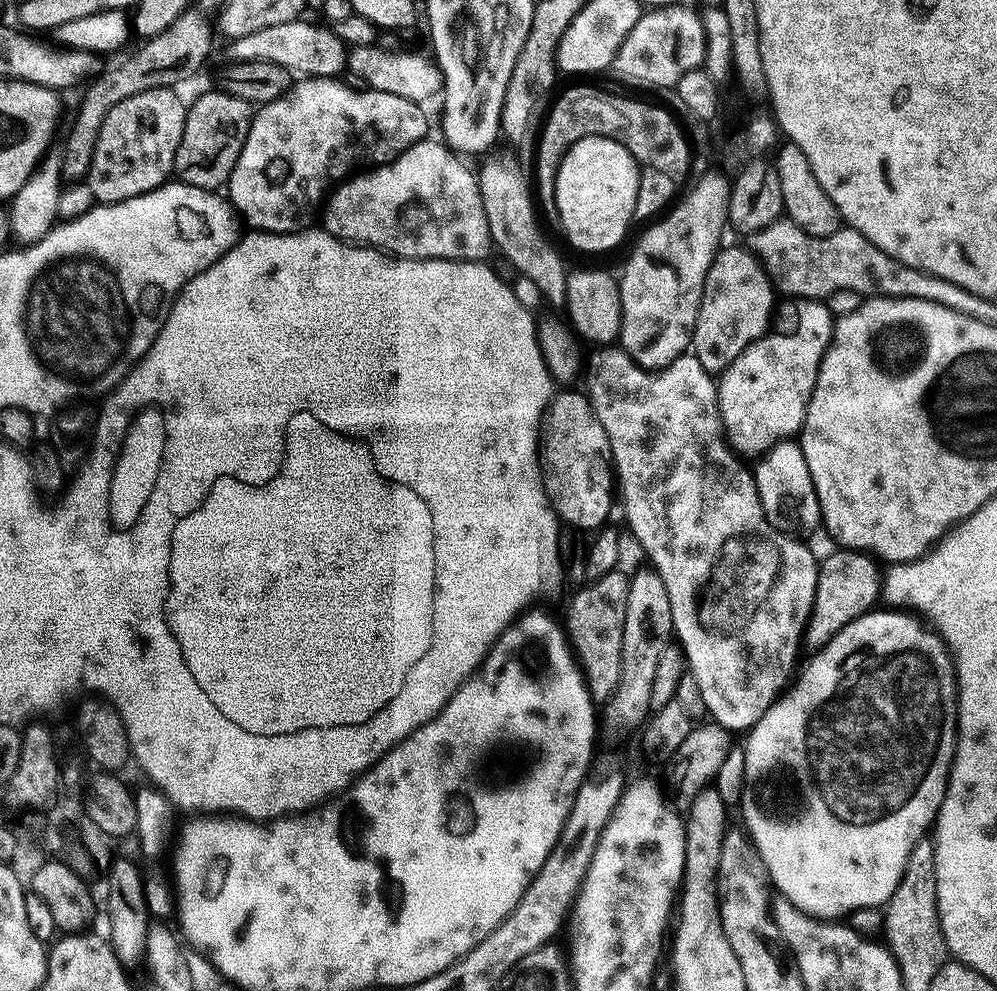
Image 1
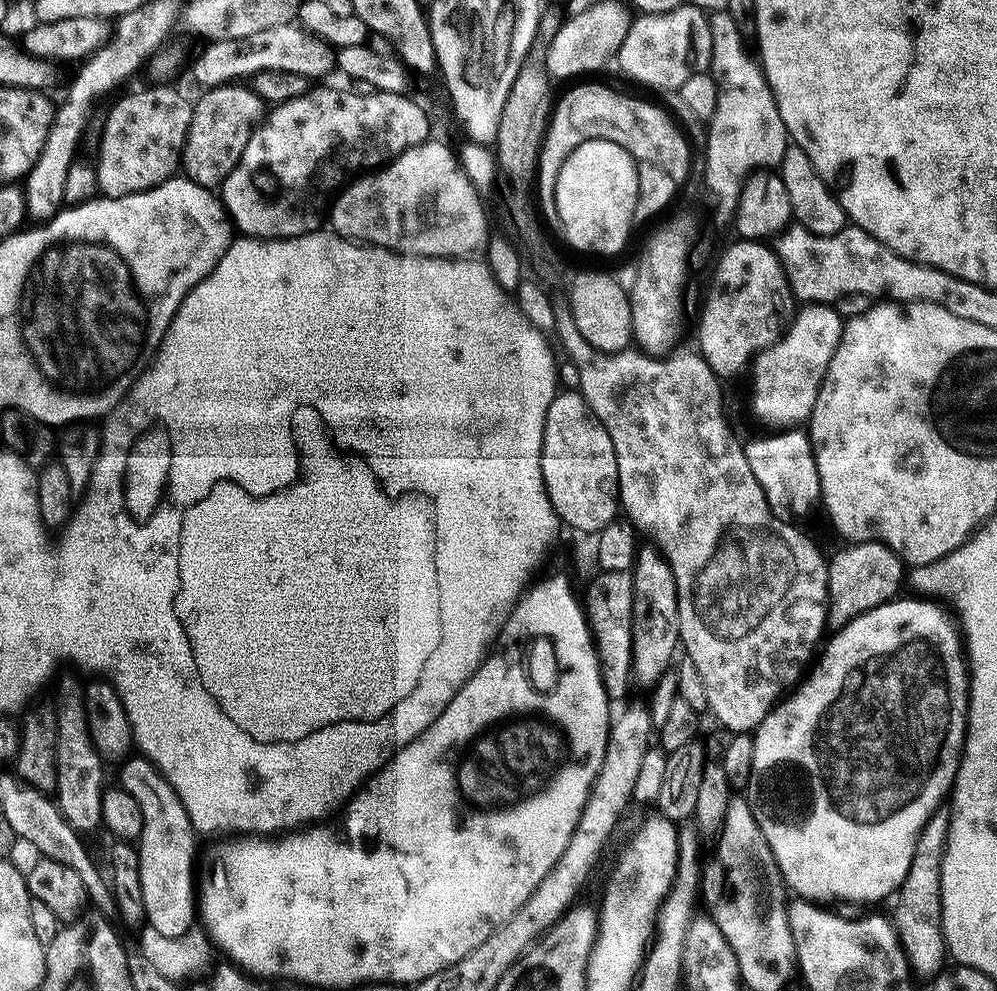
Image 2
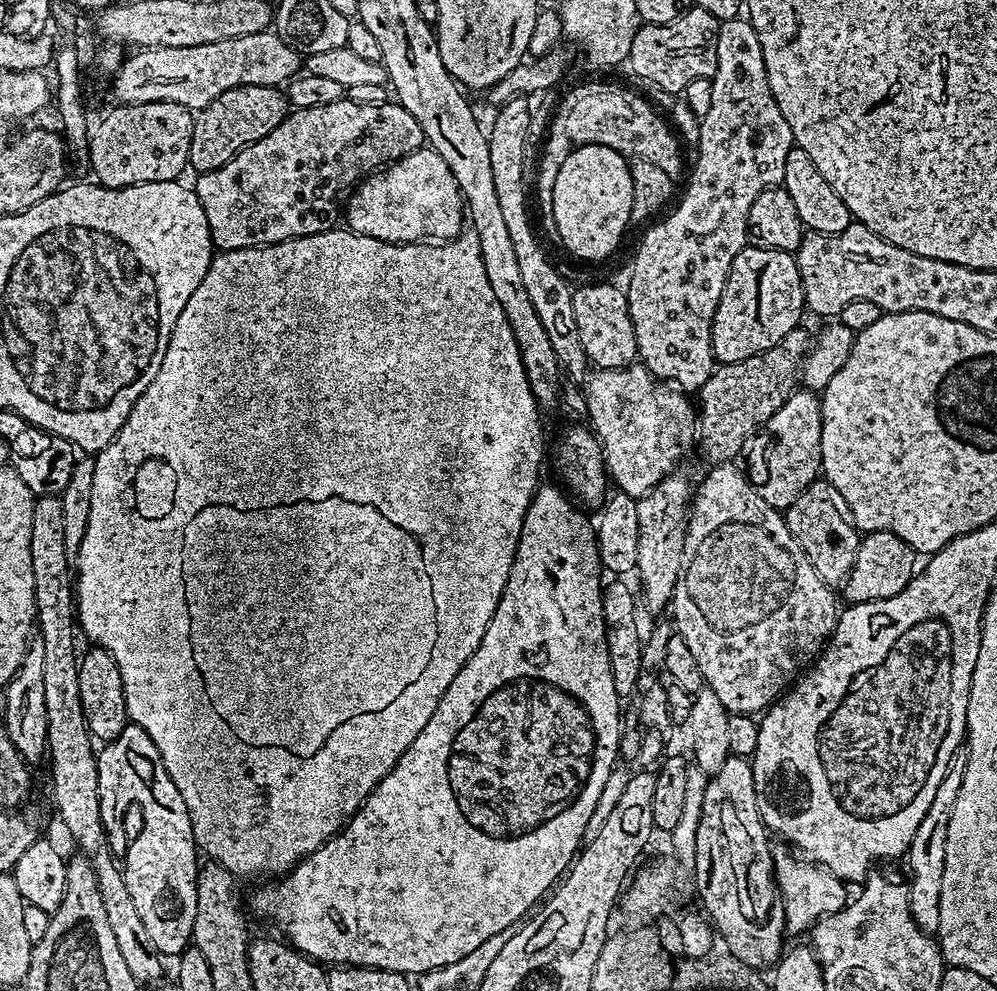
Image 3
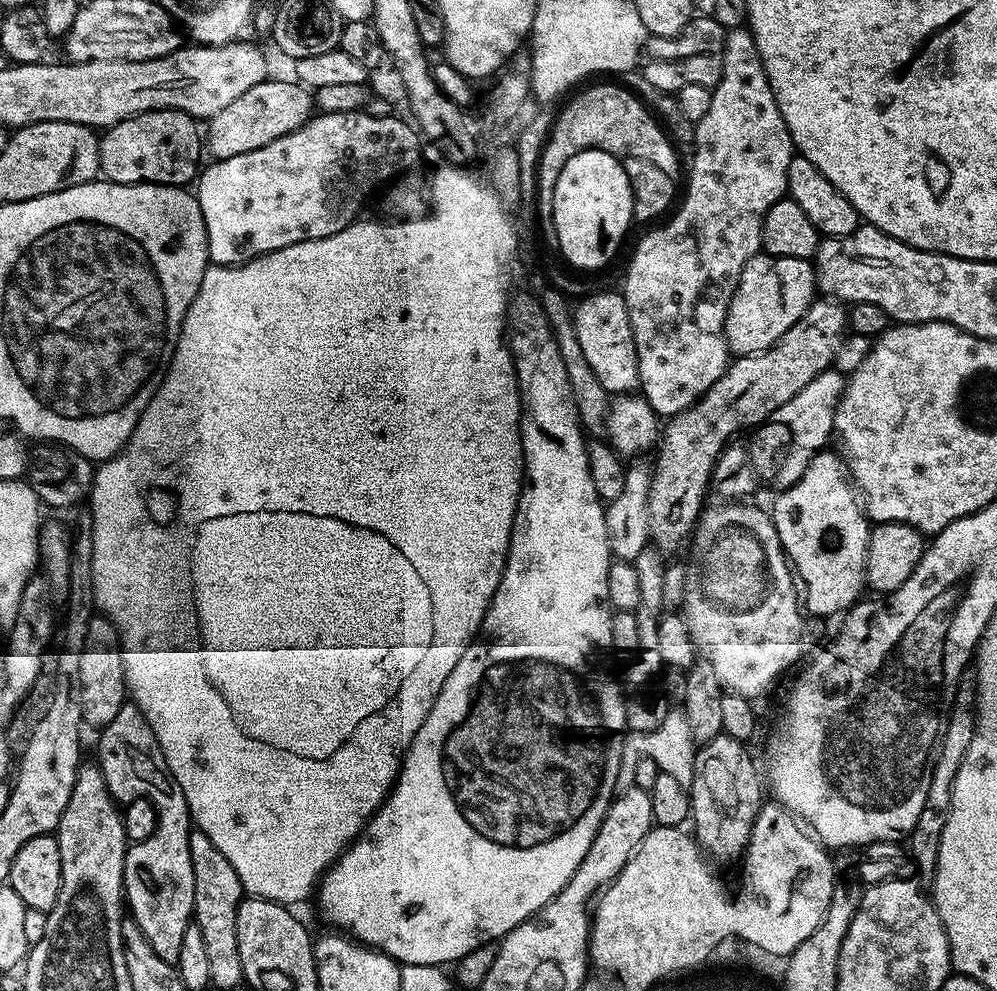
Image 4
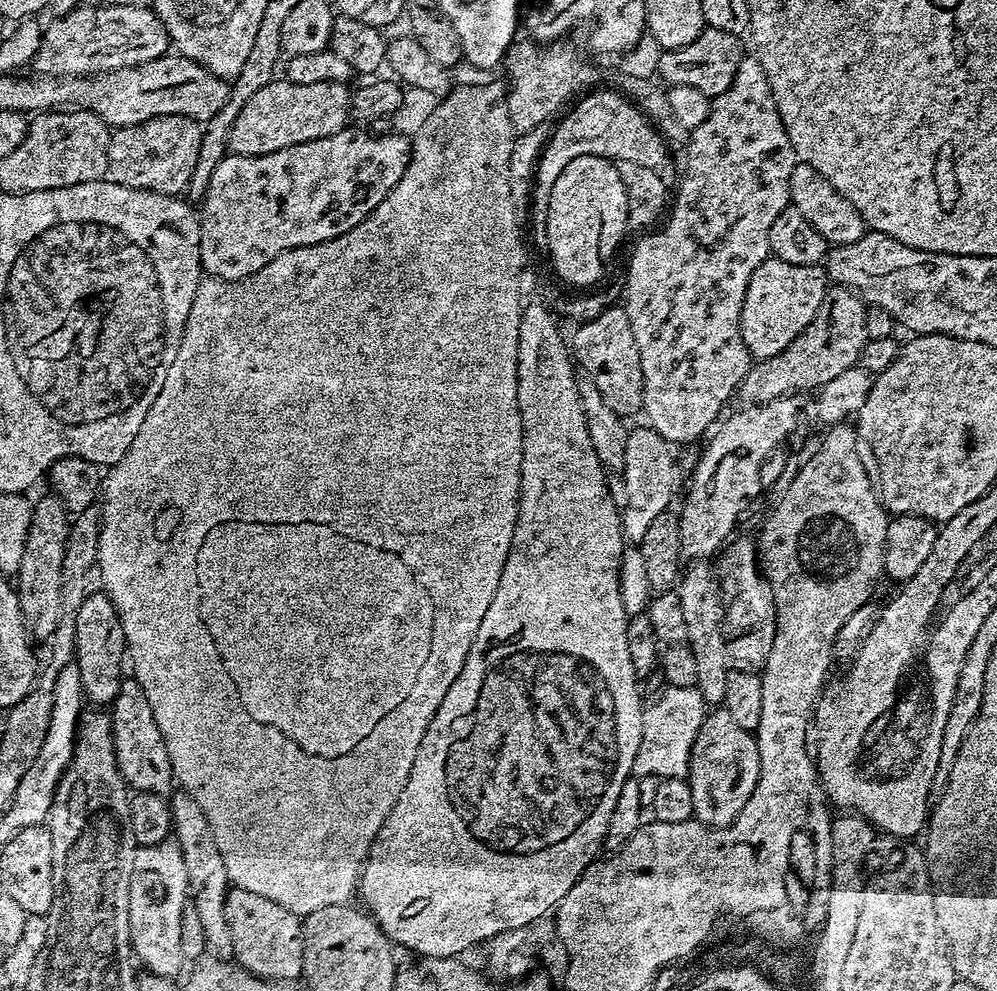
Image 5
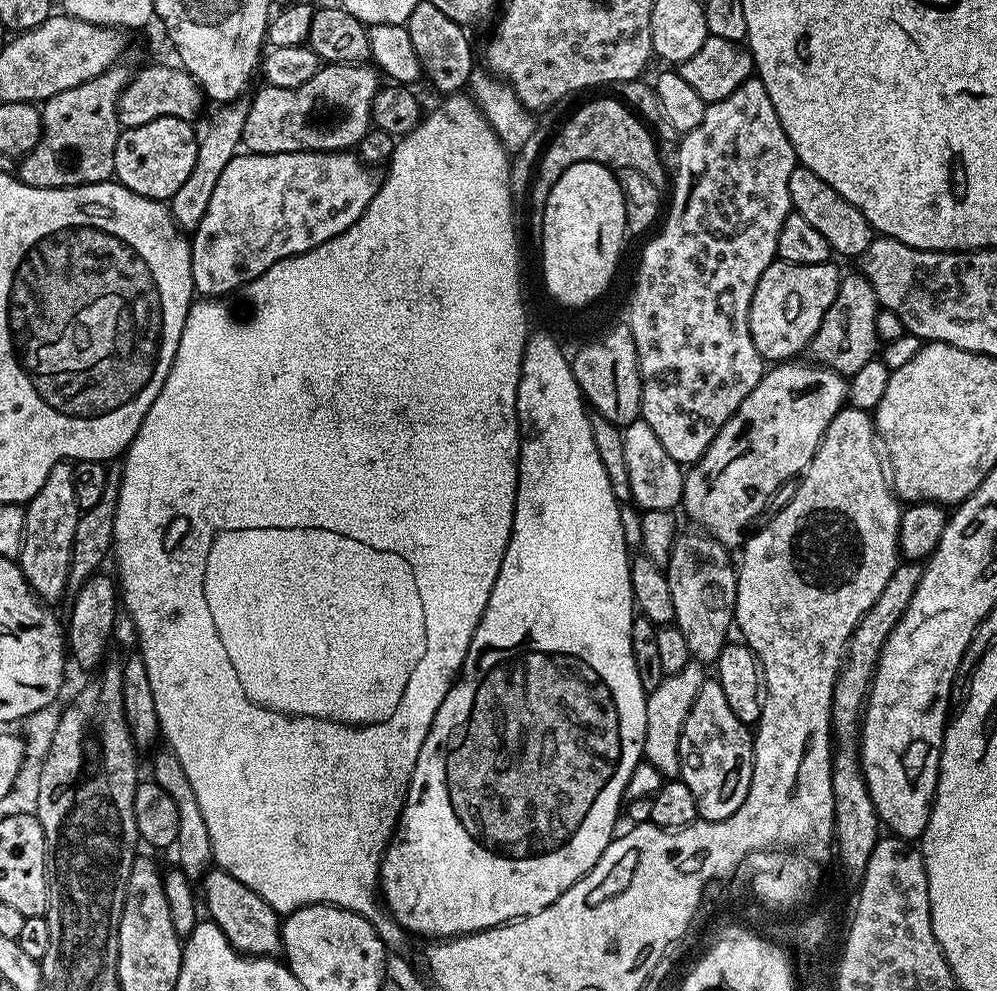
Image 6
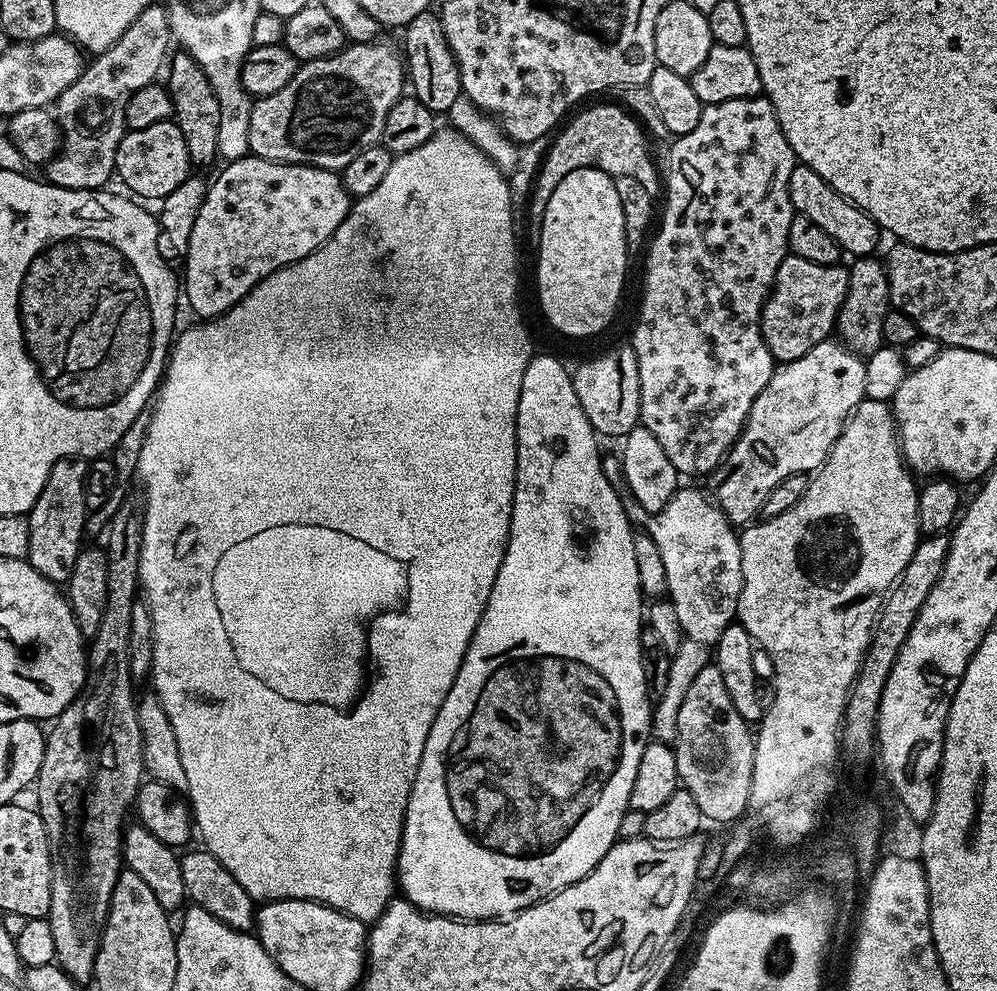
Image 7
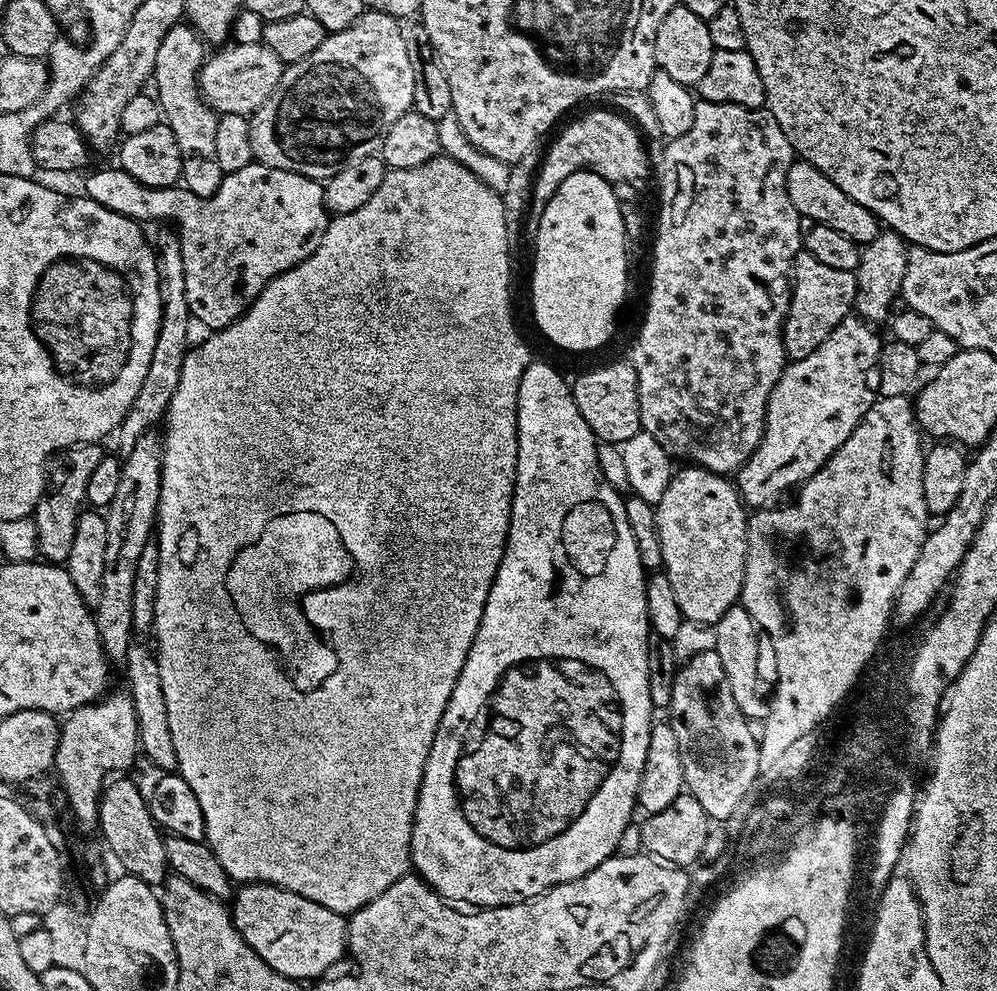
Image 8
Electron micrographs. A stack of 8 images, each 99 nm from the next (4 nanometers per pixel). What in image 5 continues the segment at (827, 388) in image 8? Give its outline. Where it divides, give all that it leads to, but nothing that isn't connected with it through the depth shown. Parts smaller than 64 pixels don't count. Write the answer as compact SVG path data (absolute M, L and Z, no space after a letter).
M785 398L769 404L741 407L741 412L734 413L728 421L725 419L711 433L712 441L705 446L704 453L692 472L684 505L678 508L680 554L685 561L707 561L712 558L708 556L715 552L717 555L729 543L740 515L760 496L760 471L763 470L768 455L795 430L796 423L800 420L800 408L796 402L795 399Z

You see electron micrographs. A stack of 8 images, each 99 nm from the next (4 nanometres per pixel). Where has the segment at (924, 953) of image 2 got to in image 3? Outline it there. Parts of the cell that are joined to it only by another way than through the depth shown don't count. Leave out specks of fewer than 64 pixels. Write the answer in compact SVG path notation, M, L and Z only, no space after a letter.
M961 746L958 750L954 750L950 758L950 766L946 766L946 774L934 794L934 802L930 802L930 810L926 810L926 818L922 818L918 830L914 830L914 838L906 853L906 861L908 860L906 887L910 914L916 925L929 934L936 934L940 931L940 899L942 898L942 874L946 862L946 834L950 830L954 802L958 802L958 790L962 790L962 778L967 761L967 747Z

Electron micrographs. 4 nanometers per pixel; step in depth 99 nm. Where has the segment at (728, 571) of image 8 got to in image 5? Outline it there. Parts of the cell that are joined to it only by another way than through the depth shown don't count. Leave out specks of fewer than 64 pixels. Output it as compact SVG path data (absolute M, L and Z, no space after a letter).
M692 562L687 565L683 569L682 575L679 577L678 581L678 595L680 597L680 601L682 602L682 615L684 621L686 621L686 634L688 635L688 639L686 641L689 650L694 654L694 667L698 670L698 682L696 683L696 687L698 691L700 691L700 697L704 699L705 705L708 706L720 706L723 705L724 699L726 698L726 678L728 677L730 671L730 665L728 665L728 656L730 657L730 648L726 643L726 629L724 627L724 609L726 607L725 597L720 597L720 584L716 581L717 573L714 571L712 573L711 563L708 562Z

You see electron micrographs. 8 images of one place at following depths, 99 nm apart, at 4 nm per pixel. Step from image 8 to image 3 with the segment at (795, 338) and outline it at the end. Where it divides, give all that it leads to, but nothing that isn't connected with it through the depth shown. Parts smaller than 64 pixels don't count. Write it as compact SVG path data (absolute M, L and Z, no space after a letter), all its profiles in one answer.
M745 246L730 266L730 274L726 278L722 298L718 302L718 310L712 319L713 357L720 364L729 364L761 355L778 342L782 342L782 338L786 338L786 334L790 334L790 330L798 327L801 323L800 315L805 315L805 312L804 291L795 255L782 250Z

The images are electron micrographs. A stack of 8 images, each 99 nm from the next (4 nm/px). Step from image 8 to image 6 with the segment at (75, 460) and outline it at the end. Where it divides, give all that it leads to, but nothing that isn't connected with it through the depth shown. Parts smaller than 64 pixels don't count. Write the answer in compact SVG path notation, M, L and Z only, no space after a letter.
M68 462L55 464L50 470L50 474L46 474L46 482L42 482L42 490L38 490L38 494L34 494L34 498L28 501L24 508L24 533L18 563L26 582L32 587L32 591L44 602L62 599L64 591L68 592L70 588L68 571L70 570L71 547L74 546L74 534L82 513L78 498L74 494L72 469L73 465Z

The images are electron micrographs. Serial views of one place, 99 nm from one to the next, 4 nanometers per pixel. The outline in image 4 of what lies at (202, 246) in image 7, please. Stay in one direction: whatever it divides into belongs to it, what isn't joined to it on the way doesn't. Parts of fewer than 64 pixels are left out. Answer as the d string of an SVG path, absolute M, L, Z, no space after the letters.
M365 110L316 114L298 130L258 150L209 163L209 168L199 173L194 184L194 195L206 222L209 261L233 266L245 264L247 260L303 240L330 238L330 234L338 234L338 230L355 224L363 213L360 211L364 203L387 180L395 181L404 174L399 172L414 167L420 160L421 133L398 117L396 114L372 117Z

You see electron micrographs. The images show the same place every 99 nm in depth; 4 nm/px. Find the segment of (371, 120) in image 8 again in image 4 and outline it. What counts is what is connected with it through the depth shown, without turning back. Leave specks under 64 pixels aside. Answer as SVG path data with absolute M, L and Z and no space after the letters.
M275 78L263 80L260 84L250 86L250 90L246 90L246 94L242 94L239 98L234 98L234 102L230 102L230 106L226 106L226 110L218 110L218 114L214 114L207 121L208 128L206 124L207 155L209 152L213 161L234 158L238 154L246 154L250 150L258 150L262 146L282 138L308 123L314 115L313 93L305 88L303 84L289 80L275 80Z

